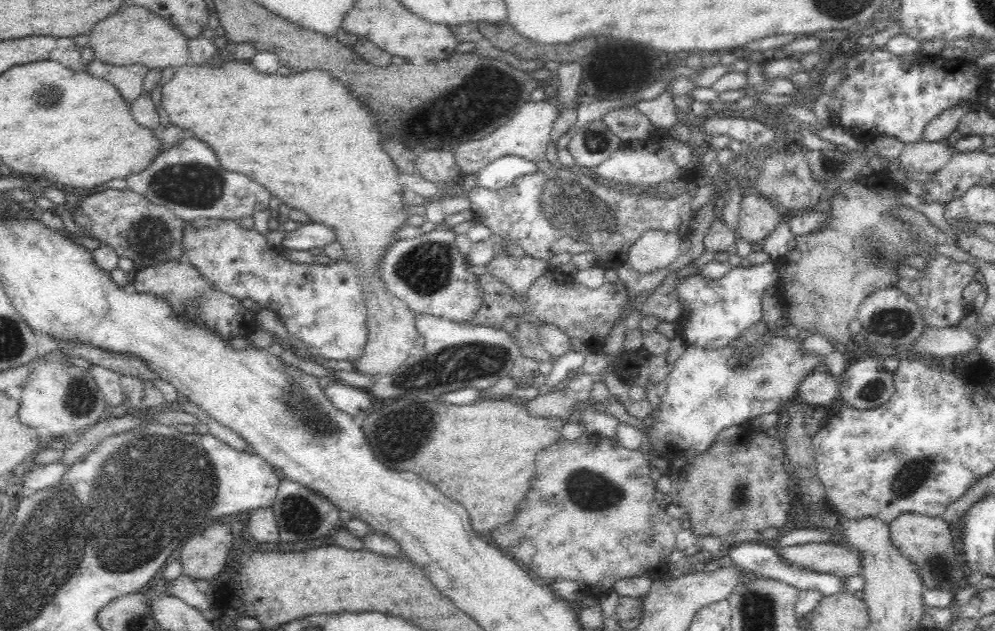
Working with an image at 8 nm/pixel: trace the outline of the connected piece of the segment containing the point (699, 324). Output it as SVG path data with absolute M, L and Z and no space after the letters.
M765 261L761 265L748 264L742 267L730 269L730 272L718 280L710 280L702 276L700 271L686 278L678 278L672 292L682 302L682 314L674 322L677 327L676 336L686 345L702 347L702 349L721 349L731 347L743 332L752 328L754 324L762 320L762 296L768 286L775 286L778 280L778 265L776 261Z

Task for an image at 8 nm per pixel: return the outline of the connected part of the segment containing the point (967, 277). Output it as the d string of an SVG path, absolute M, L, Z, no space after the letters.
M937 255L925 260L928 270L922 271L922 278L905 279L901 278L895 286L902 292L907 292L920 307L925 324L931 327L957 326L965 316L972 312L970 303L962 301L962 290L977 277L976 267L970 263L956 262L952 259Z

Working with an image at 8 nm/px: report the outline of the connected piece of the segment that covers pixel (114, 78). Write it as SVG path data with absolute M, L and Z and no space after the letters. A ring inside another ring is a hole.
M94 58L90 64L84 67L84 71L90 76L106 80L114 85L126 103L131 105L142 92L142 85L146 73L146 66L134 64L132 66L113 66L106 64L98 58Z

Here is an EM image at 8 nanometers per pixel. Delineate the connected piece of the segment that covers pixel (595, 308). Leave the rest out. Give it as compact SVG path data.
M486 272L478 277L476 285L482 293L482 304L474 312L474 324L502 329L507 318L518 317L536 325L536 328L542 324L556 325L570 337L574 352L598 354L612 324L620 316L626 316L628 308L628 290L621 280L606 282L600 288L591 289L578 283L572 286L558 284L552 274L546 272L538 276L522 296L518 296L507 284Z

